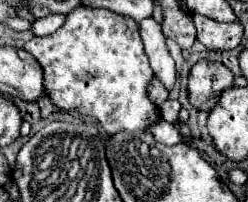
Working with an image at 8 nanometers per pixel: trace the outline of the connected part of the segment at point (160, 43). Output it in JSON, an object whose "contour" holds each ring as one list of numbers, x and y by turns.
{"contour":[[148,17,140,20,138,26,140,26,140,36,144,42,144,50,150,60,150,66,154,70,154,76,170,92,176,84,176,66,166,48,166,36,162,32,162,24,156,22,154,18]]}

